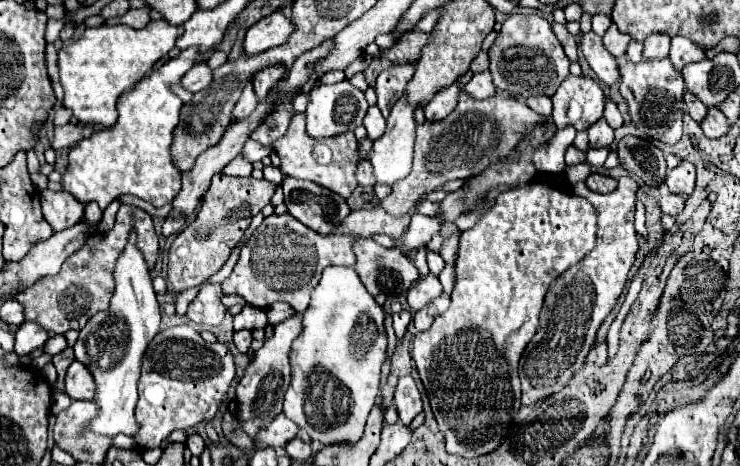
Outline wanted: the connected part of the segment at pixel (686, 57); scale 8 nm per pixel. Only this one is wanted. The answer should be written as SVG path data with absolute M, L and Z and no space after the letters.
M674 36L672 38L672 44L670 44L670 62L674 66L676 72L682 72L682 68L690 62L696 62L696 60L704 60L706 52L696 46L694 42L690 42L688 38L682 38L682 36Z

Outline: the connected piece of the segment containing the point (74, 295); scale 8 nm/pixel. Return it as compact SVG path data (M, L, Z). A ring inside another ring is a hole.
M122 204L118 214L116 214L116 224L110 232L94 234L86 240L86 244L74 252L72 256L66 258L62 264L62 270L54 276L44 276L40 278L34 286L22 290L16 300L24 304L26 320L36 320L46 328L50 334L64 334L68 330L80 330L84 324L100 310L108 310L110 298L112 298L112 288L114 288L114 264L124 250L130 232L136 230L138 236L138 246L144 252L144 260L148 268L152 270L158 260L158 234L154 232L152 218L148 212L142 208Z

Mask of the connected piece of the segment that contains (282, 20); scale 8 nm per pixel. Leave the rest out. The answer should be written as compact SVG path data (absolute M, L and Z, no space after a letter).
M280 10L268 18L258 20L254 26L248 28L242 50L246 56L260 54L264 50L284 44L290 38L290 34L292 34L292 22Z

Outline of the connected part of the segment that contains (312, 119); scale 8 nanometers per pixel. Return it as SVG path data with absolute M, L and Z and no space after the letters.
M342 80L338 84L326 86L320 84L310 92L308 106L306 106L306 132L312 138L332 138L338 136L340 132L352 132L356 130L368 110L368 102L364 98L364 92L354 88L348 80Z

